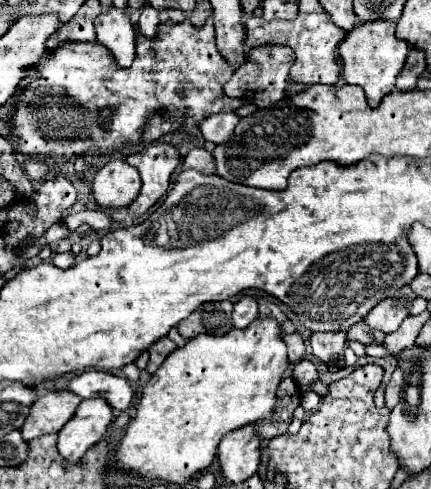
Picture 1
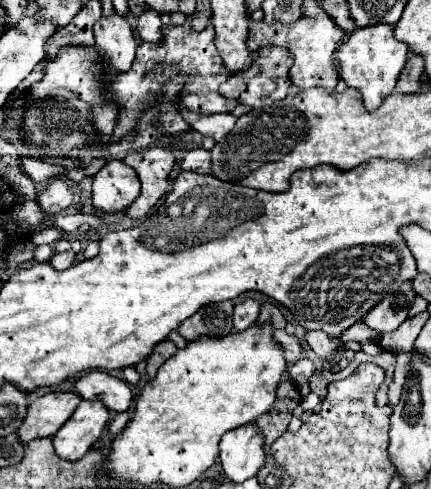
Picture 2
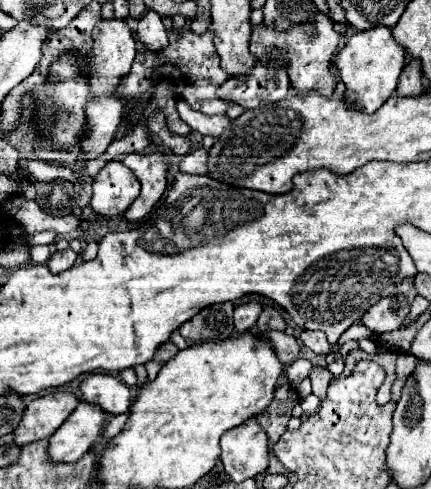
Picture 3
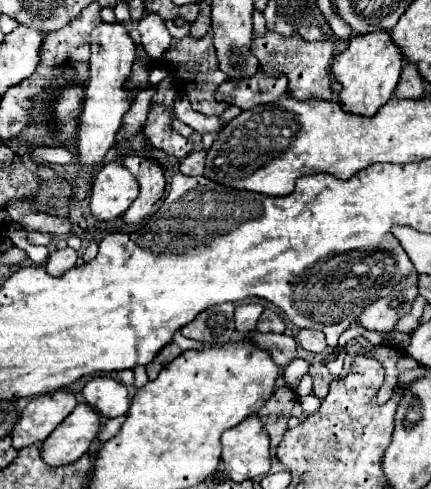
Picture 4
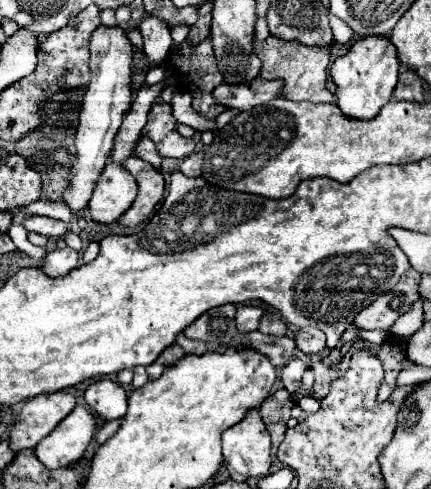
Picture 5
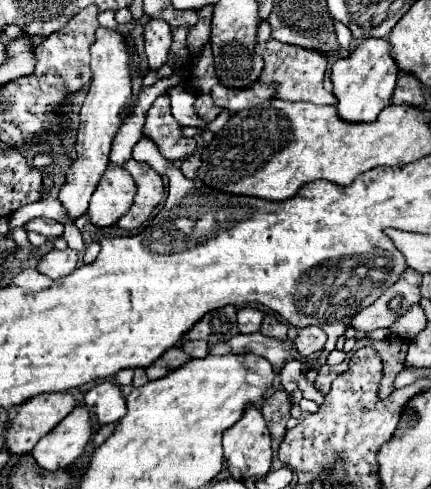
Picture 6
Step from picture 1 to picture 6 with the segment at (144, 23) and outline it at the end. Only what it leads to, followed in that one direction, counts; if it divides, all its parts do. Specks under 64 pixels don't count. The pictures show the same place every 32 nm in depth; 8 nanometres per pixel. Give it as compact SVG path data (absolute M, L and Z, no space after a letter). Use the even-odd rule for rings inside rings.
M148 20L144 24L146 36L146 56L150 62L150 70L160 70L166 64L166 56L172 44L170 26L162 20Z

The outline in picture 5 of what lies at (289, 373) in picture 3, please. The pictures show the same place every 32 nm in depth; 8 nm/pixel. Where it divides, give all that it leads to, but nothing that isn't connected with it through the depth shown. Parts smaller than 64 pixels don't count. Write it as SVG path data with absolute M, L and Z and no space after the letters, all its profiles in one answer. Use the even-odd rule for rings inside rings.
M298 358L290 360L290 362L284 366L284 376L282 376L282 382L284 382L286 390L296 392L298 386L300 386L302 374L304 374L306 370L308 370L308 366L306 366L302 360L298 360Z

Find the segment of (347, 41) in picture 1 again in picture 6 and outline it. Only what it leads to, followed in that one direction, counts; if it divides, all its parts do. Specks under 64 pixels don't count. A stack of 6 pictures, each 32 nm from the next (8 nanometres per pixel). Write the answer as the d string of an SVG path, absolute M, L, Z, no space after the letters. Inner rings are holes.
M374 38L362 42L348 58L336 60L330 80L334 84L332 94L338 98L338 116L344 122L374 122L384 106L390 104L396 86L398 68L390 56L390 44Z

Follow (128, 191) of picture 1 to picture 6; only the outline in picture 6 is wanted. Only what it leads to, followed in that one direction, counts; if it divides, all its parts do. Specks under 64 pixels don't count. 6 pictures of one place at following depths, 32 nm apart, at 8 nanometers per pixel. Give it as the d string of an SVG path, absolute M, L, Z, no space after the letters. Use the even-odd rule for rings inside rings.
M110 164L92 194L88 208L90 222L98 228L112 226L120 216L124 216L124 212L128 212L134 194L136 184L132 176L128 176L128 172L124 172L122 166Z

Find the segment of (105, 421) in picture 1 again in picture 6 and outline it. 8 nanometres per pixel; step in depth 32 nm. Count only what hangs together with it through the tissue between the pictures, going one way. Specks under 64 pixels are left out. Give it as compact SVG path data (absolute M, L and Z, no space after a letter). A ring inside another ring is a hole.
M76 406L48 436L40 438L32 448L36 464L48 472L68 468L76 458L82 456L86 444L92 438L92 424L88 410Z

